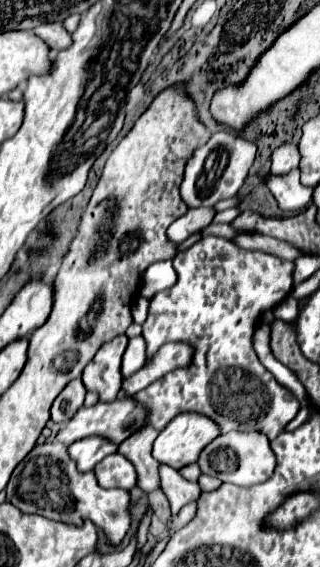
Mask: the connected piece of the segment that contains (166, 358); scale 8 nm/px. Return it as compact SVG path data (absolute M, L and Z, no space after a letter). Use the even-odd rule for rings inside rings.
M165 343L137 373L123 379L121 389L127 395L135 395L141 389L149 387L151 383L159 381L163 375L181 367L189 367L191 361L193 361L193 347L189 343Z

